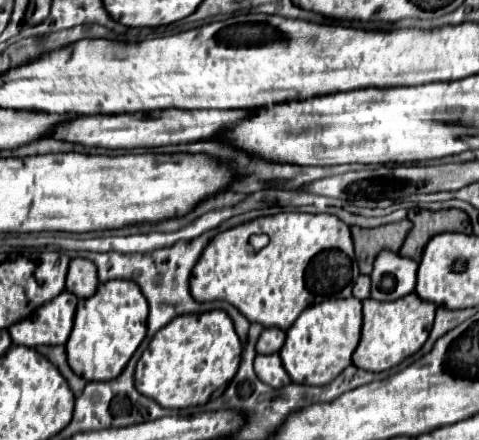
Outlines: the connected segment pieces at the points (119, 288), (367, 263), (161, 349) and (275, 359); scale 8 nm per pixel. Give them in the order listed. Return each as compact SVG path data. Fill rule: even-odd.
M113 279L97 287L97 295L79 301L73 331L65 345L69 367L87 381L115 379L147 333L147 299L129 279Z
M403 219L397 223L387 223L375 229L363 229L363 227L351 227L353 245L357 251L357 265L361 267L361 273L369 275L373 269L373 261L379 251L399 251L403 245L407 233L411 229L411 221Z
M225 311L181 315L155 333L141 355L135 373L135 387L141 395L167 409L185 409L217 399L237 373L241 341Z
M277 353L257 355L257 357L255 357L255 373L257 373L257 377L259 377L263 383L267 383L267 385L271 385L271 387L275 387L275 389L285 387L285 385L291 383L287 371L283 369L281 357L279 357Z

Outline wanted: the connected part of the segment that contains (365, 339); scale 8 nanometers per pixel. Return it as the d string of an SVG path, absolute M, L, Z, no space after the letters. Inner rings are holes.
M409 293L397 301L381 303L375 299L363 301L363 327L361 339L353 353L353 365L365 371L385 371L401 363L403 359L417 353L429 337L437 305L419 299L415 293Z

